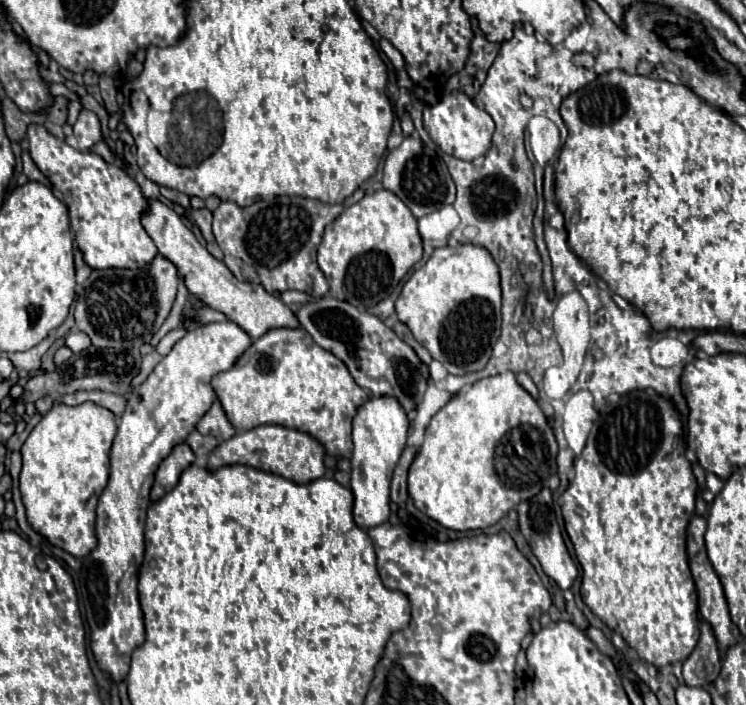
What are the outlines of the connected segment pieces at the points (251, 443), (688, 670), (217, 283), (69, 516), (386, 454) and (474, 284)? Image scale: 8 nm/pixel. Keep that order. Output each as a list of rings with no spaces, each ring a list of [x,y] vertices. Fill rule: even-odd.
[[[260,425],[244,433],[236,433],[232,439],[222,441],[208,459],[208,469],[218,469],[224,465],[248,465],[266,473],[280,475],[284,479],[290,479],[298,485],[310,483],[314,479],[324,477],[324,447],[310,437],[308,433],[288,429],[282,425]]]
[[[702,621],[700,623],[700,641],[696,649],[692,651],[692,657],[684,661],[682,675],[686,685],[708,685],[712,683],[720,673],[720,651],[718,641],[712,633],[712,627]]]
[[[150,203],[148,213],[142,215],[142,225],[156,243],[160,255],[176,265],[178,275],[184,279],[184,285],[190,295],[196,297],[200,303],[208,305],[210,309],[224,313],[230,321],[240,325],[252,339],[258,339],[274,327],[298,327],[298,319],[288,305],[272,297],[262,285],[238,281],[232,271],[222,261],[212,257],[208,249],[194,237],[194,233],[182,223],[182,219],[164,203]]]
[[[92,401],[76,407],[54,405],[22,445],[20,493],[32,529],[74,557],[96,547],[96,503],[108,481],[108,453],[116,435],[116,415]]]
[[[370,397],[364,405],[358,407],[358,413],[352,421],[352,495],[354,495],[354,521],[362,529],[376,527],[388,521],[390,515],[390,479],[392,471],[400,459],[400,453],[406,447],[410,421],[396,397]]]
[[[472,243],[456,245],[456,247],[438,247],[422,265],[412,273],[412,277],[404,283],[400,297],[396,299],[396,313],[402,323],[408,325],[414,339],[424,345],[432,359],[440,361],[448,373],[466,375],[486,367],[492,357],[492,347],[500,337],[500,321],[502,321],[502,295],[500,295],[500,273],[498,265],[488,253],[488,249]]]

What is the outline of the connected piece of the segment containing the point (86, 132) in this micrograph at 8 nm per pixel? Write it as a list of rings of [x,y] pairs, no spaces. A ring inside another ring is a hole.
[[[88,109],[80,111],[78,121],[74,125],[74,137],[78,139],[78,149],[80,151],[90,149],[94,143],[98,143],[102,139],[100,121],[92,111],[88,111]]]

